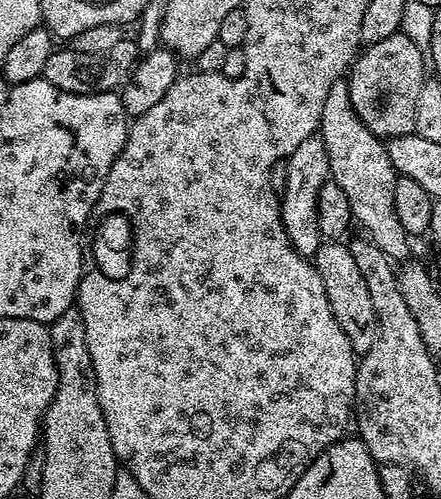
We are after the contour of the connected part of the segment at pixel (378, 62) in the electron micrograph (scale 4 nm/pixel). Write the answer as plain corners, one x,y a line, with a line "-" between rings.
400,32
377,44
360,49
357,57
350,63
349,77
346,79
349,97
357,116
364,122
369,132
386,140
415,133
413,115
417,95
421,93
425,54
406,32

